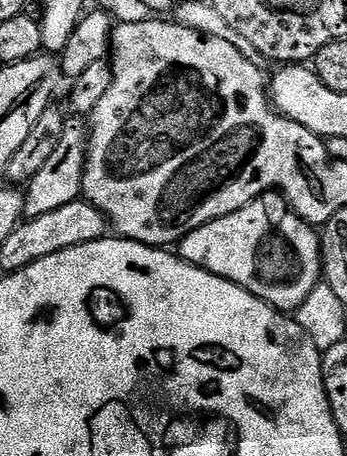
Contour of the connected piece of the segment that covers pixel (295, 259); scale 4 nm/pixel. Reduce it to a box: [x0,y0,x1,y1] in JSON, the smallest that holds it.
[179,200,322,312]

